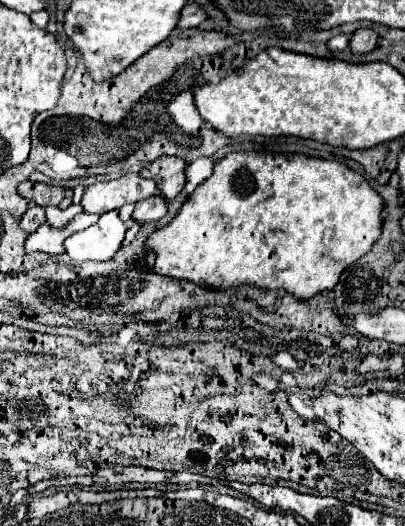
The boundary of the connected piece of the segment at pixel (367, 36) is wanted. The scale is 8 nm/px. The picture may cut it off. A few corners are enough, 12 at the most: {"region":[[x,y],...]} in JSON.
{"region":[[357,29],[351,35],[349,49],[353,55],[373,51],[379,37],[371,29]]}

